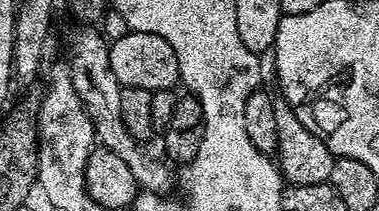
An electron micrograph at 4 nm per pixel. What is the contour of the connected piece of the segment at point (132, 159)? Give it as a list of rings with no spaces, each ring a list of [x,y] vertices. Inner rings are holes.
[[[74,24],[66,34],[66,58],[70,67],[72,88],[76,88],[76,96],[80,96],[80,104],[84,104],[84,112],[88,112],[88,120],[92,120],[92,128],[97,145],[101,149],[120,156],[124,164],[128,164],[132,176],[136,176],[139,187],[146,192],[166,192],[170,185],[175,185],[176,178],[170,175],[171,167],[165,161],[157,162],[146,155],[147,147],[138,142],[124,128],[124,120],[120,116],[120,92],[122,85],[116,80],[116,72],[112,72],[110,63],[110,47],[107,39],[102,39],[98,30],[93,30],[90,24]]]

